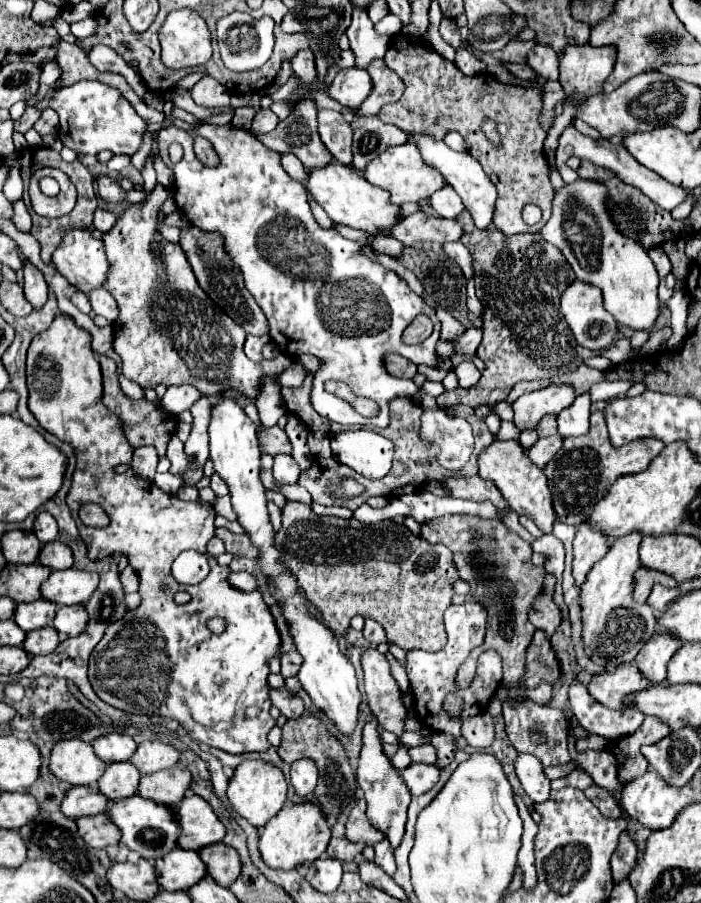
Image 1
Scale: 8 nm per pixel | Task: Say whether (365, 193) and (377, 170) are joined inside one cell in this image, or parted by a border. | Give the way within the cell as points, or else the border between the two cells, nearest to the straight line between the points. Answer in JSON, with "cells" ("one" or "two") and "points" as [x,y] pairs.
{"cells":"two","points":[[361,172],[371,184],[386,190],[390,194],[390,201],[395,206],[400,207]]}

